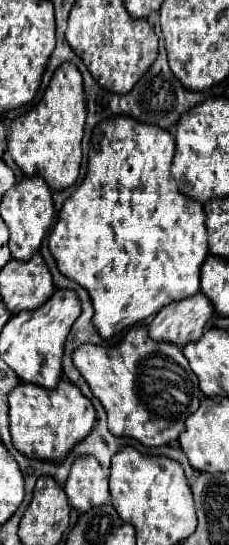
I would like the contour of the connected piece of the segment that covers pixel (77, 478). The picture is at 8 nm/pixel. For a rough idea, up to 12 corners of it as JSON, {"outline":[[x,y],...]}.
{"outline":[[94,457],[72,463],[64,491],[78,511],[110,501],[108,473]]}

